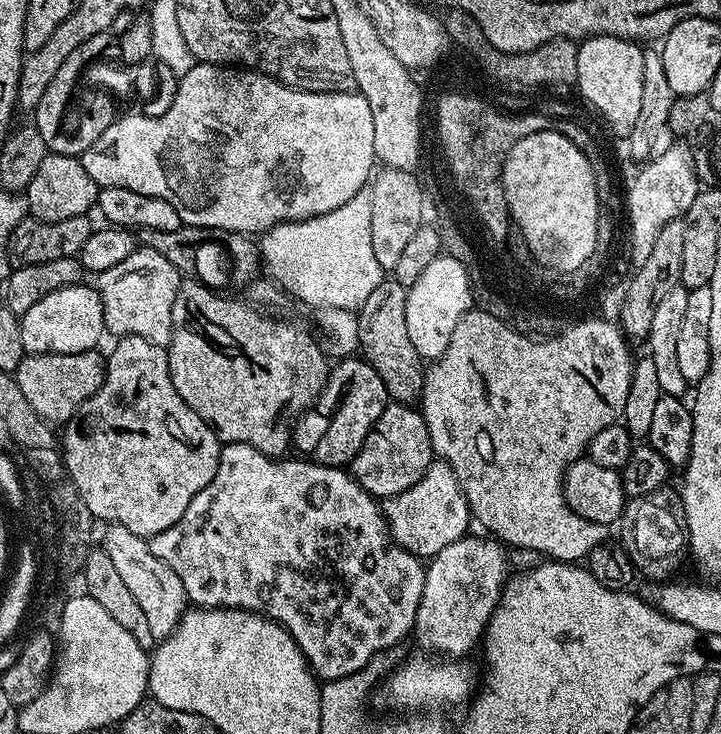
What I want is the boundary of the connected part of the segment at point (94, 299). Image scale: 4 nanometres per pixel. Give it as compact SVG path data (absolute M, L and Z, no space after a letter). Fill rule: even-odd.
M81 282L69 288L54 290L54 294L46 294L42 302L34 302L34 306L26 310L26 314L20 317L25 353L33 356L78 354L93 351L97 347L100 336L105 335L102 302L95 287L88 285L87 288L86 284Z

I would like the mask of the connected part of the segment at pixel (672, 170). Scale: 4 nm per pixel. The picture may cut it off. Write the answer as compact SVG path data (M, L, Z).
M672 142L664 154L655 154L643 165L644 168L626 188L626 210L628 206L628 240L632 243L633 265L646 262L658 233L666 222L681 219L686 210L690 210L690 202L702 190L696 178L696 167L692 165L692 151L683 142Z

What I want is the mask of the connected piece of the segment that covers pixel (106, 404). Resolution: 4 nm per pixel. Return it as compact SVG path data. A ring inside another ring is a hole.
M121 336L113 344L116 345L113 346L112 353L107 353L106 356L104 385L90 399L82 402L80 409L72 415L71 420L63 429L65 432L64 436L62 432L62 448L64 444L62 464L67 469L74 486L77 487L82 503L89 508L89 514L93 518L97 521L104 520L105 525L126 526L126 530L130 530L130 534L151 538L154 534L162 534L162 530L170 530L170 526L174 526L174 522L178 522L178 518L182 518L182 514L186 514L186 506L190 506L194 494L201 492L210 482L210 478L214 478L214 474L218 470L218 458L222 445L219 438L216 437L215 430L205 420L198 418L198 414L194 414L194 410L190 410L190 406L186 406L186 402L182 402L178 390L174 390L174 382L170 378L168 353L161 345L151 344L146 342L146 338L137 336Z

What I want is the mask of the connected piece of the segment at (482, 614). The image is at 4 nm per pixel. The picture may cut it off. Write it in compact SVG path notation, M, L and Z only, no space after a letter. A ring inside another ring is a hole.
M475 534L463 536L427 561L422 598L412 627L421 653L437 658L464 658L475 644L477 647L481 643L484 628L510 575L505 545L492 538L484 539L488 540L479 540Z

